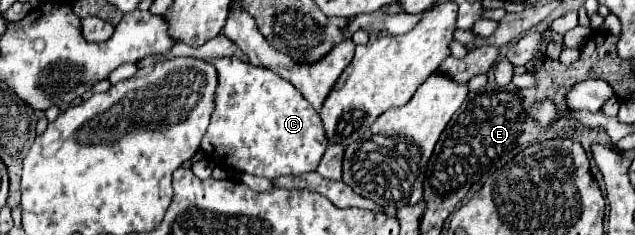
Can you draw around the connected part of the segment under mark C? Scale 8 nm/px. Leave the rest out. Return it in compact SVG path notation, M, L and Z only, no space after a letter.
M208 58L206 62L218 72L214 112L202 138L202 152L210 160L268 180L316 170L328 146L324 126L318 112L290 82L238 58Z

